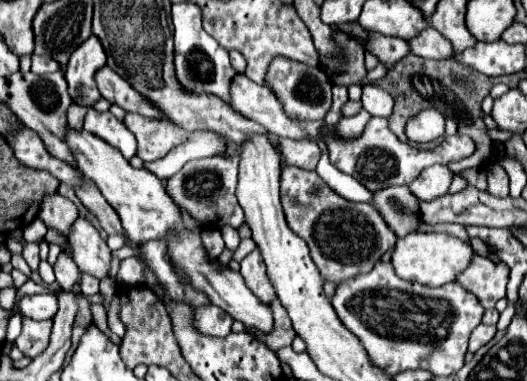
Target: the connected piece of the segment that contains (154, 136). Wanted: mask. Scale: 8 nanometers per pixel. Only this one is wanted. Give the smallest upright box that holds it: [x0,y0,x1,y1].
[124,114,186,162]

